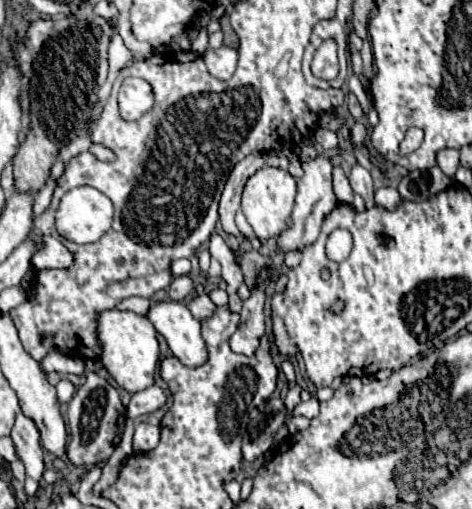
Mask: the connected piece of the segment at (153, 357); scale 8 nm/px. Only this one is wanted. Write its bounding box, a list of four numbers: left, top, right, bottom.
[98,311,160,395]

